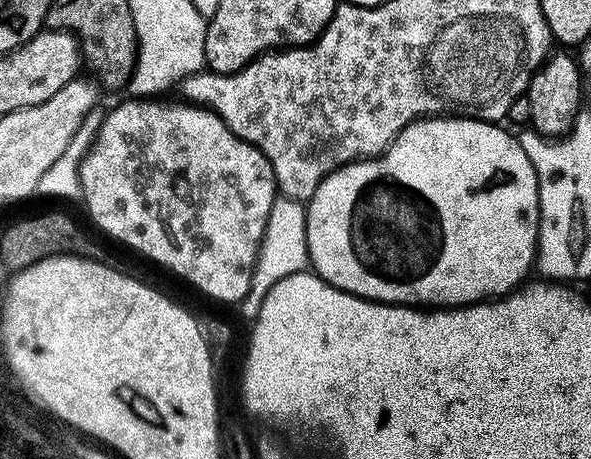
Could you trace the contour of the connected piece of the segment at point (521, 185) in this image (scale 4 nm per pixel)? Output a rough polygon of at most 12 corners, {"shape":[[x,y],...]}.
{"shape":[[419,119],[308,201],[358,299],[473,307],[531,278],[521,142]]}

